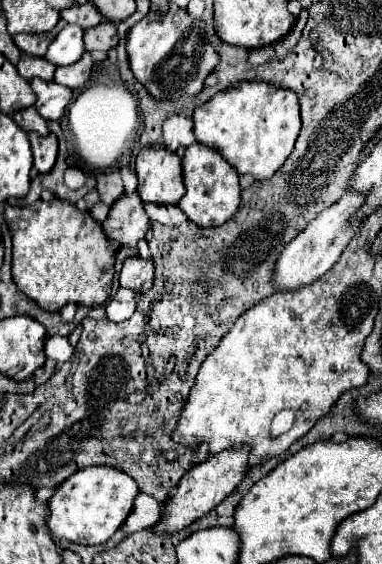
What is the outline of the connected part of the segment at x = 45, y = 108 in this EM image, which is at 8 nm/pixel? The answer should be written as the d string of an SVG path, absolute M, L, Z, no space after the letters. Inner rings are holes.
M32 78L32 90L36 92L36 110L42 118L58 120L72 100L72 90L60 86L58 82L46 82L42 78Z

